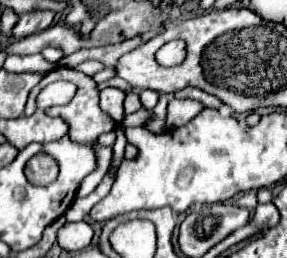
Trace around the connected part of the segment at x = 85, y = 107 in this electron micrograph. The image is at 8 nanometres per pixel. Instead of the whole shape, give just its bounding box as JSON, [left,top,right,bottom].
[25,66,115,144]

